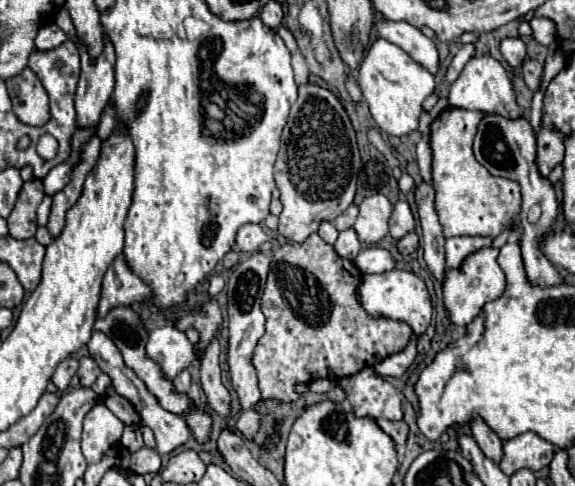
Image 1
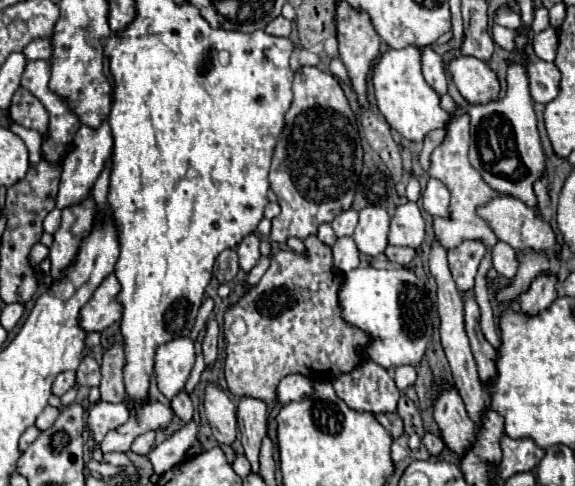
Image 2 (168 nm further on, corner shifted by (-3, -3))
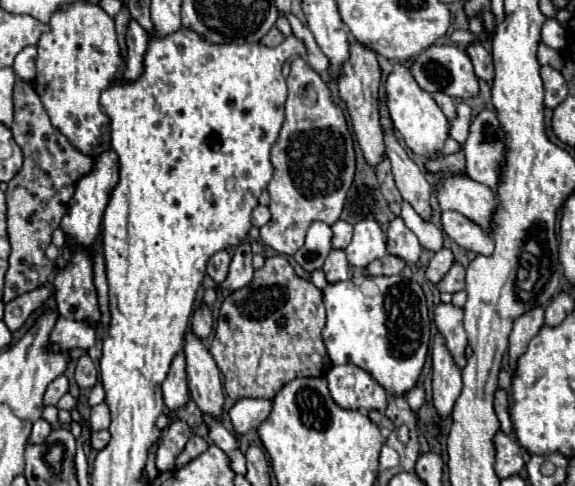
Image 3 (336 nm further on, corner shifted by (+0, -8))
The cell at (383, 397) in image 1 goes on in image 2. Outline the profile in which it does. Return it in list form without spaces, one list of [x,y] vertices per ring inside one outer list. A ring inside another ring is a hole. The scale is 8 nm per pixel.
[[[365,362],[355,372],[337,376],[333,386],[337,396],[353,410],[373,414],[397,410],[399,388],[391,374],[375,362]]]

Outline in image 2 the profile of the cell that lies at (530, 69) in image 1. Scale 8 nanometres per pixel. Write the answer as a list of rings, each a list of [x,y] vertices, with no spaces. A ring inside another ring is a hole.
[[[537,60],[527,66],[527,76],[529,76],[529,88],[531,88],[531,98],[533,102],[547,104],[559,94],[559,70],[551,62]]]

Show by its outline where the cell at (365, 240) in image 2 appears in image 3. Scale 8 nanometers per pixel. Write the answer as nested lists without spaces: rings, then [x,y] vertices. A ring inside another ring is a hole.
[[[364,219],[354,225],[354,237],[344,249],[348,263],[354,267],[366,267],[374,259],[386,255],[386,241],[380,225],[374,219]]]

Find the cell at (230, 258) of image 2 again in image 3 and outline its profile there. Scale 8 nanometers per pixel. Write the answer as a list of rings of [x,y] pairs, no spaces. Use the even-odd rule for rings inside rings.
[[[218,251],[216,255],[210,257],[208,261],[208,275],[216,281],[222,283],[224,277],[228,275],[228,265],[230,265],[230,255],[226,251]]]

